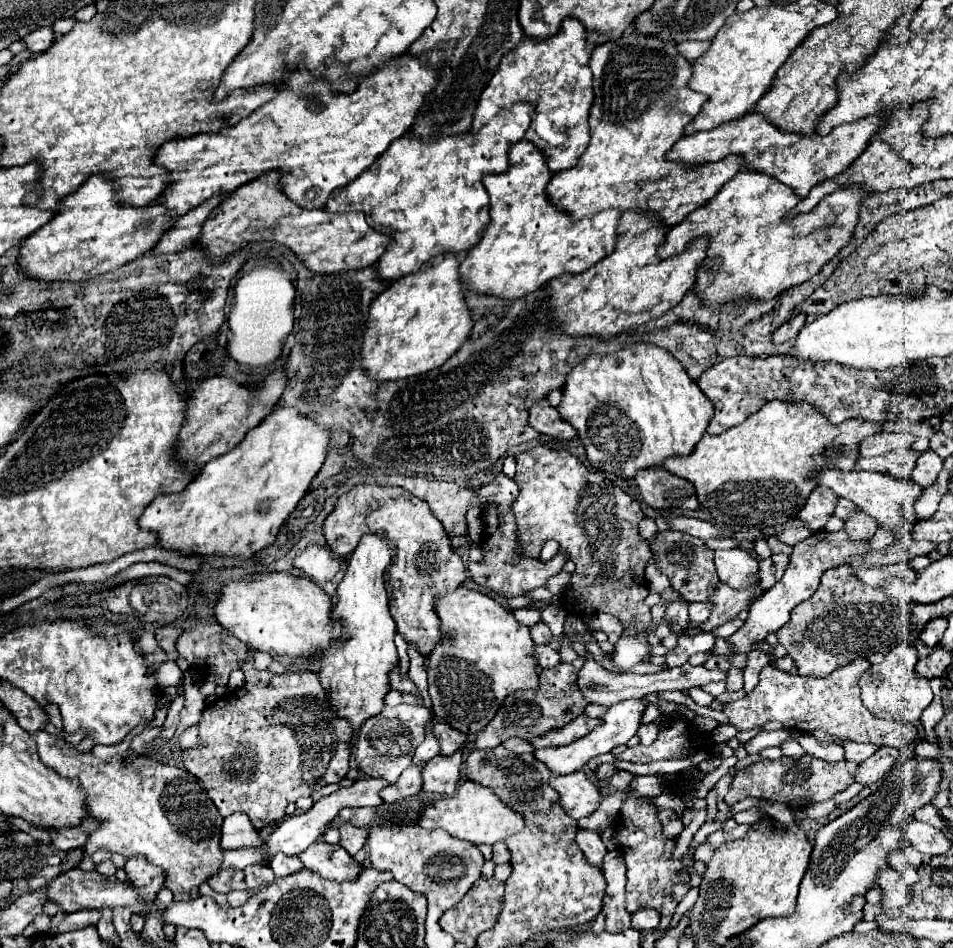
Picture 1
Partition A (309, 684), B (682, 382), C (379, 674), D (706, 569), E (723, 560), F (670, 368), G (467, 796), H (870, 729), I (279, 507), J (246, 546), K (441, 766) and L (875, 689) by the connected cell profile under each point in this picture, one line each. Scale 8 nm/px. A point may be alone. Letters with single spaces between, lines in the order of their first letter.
A
B F
C
D
E
G
H
I J
K
L

